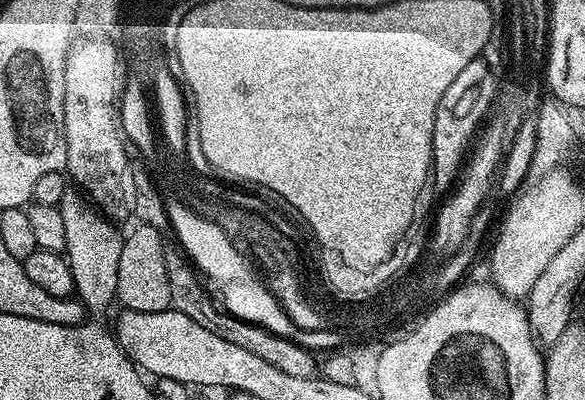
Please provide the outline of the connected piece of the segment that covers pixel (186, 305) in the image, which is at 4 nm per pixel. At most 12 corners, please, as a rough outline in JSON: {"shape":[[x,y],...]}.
{"shape":[[180,250],[165,252],[172,310],[291,377],[314,374],[300,344],[233,318],[205,296]]}

